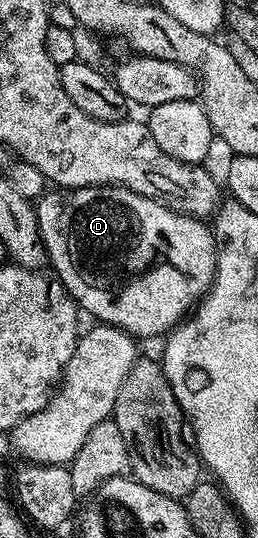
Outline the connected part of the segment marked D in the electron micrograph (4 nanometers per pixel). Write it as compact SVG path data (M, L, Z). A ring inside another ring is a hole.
M71 187L68 189L53 189L41 196L35 203L39 233L45 246L48 266L53 266L52 274L60 279L78 308L89 315L94 315L97 323L106 323L108 327L118 327L138 340L164 337L182 322L200 303L201 298L209 291L217 272L217 240L208 222L193 219L190 215L181 215L171 210L167 205L155 201L151 197L143 197L126 187Z

